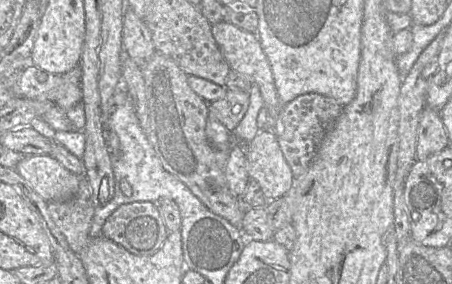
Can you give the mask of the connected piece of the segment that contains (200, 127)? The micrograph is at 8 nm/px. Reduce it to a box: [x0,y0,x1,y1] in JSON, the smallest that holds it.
[141,51,247,229]

